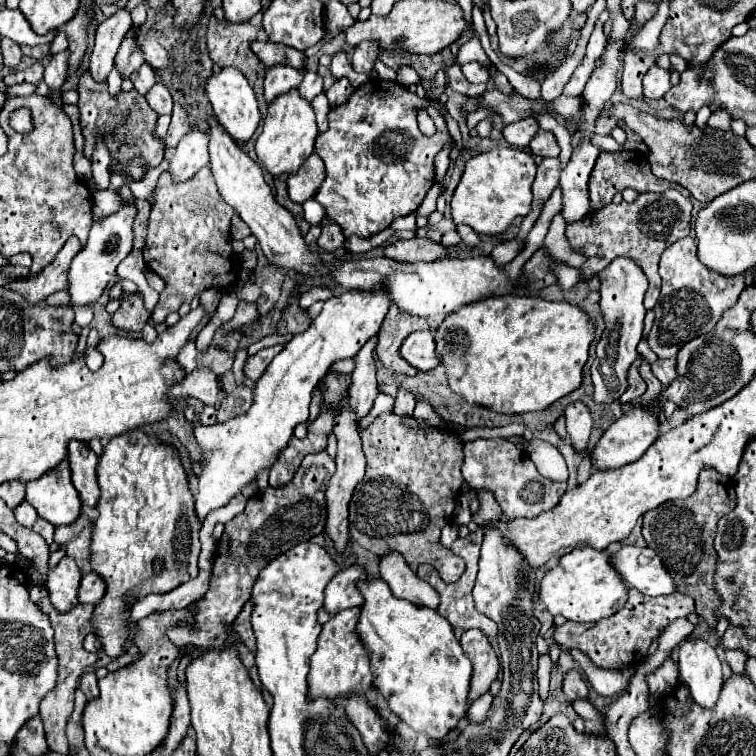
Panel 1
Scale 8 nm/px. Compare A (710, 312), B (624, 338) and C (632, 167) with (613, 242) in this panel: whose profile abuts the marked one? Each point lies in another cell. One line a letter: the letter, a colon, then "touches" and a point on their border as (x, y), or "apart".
A: touches (658, 267)
B: touches (639, 266)
C: touches (665, 191)

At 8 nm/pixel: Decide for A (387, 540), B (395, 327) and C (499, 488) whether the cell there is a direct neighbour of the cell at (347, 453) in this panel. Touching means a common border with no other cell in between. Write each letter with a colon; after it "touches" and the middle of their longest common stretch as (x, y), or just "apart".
A: touches (358, 482)
B: apart
C: apart

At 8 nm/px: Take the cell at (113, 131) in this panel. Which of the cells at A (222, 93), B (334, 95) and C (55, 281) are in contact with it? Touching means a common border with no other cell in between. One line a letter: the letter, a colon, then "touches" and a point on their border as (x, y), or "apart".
A: apart
B: apart
C: apart

